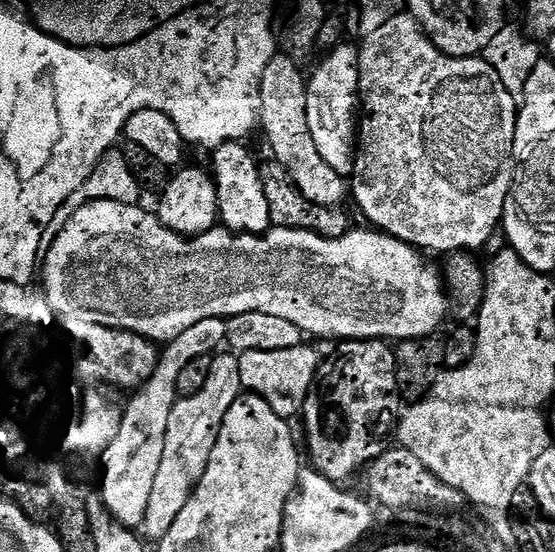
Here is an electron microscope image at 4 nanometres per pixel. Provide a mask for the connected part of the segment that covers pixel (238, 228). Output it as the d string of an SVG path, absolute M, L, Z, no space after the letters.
M230 142L212 149L211 175L213 183L217 185L219 220L234 234L264 236L273 224L267 184L266 181L261 181L261 172L245 146L241 142Z

